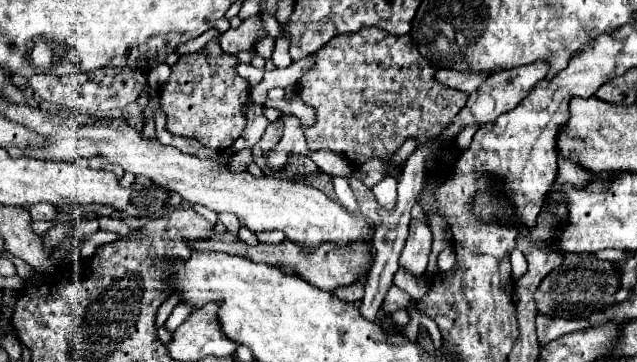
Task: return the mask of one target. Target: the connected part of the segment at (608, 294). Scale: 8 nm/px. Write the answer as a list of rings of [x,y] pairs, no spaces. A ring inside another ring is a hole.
[[[566,254],[562,266],[552,270],[538,286],[534,300],[538,312],[554,318],[588,318],[606,306],[614,306],[614,294],[620,290],[620,270],[614,262],[598,260],[594,254]]]

